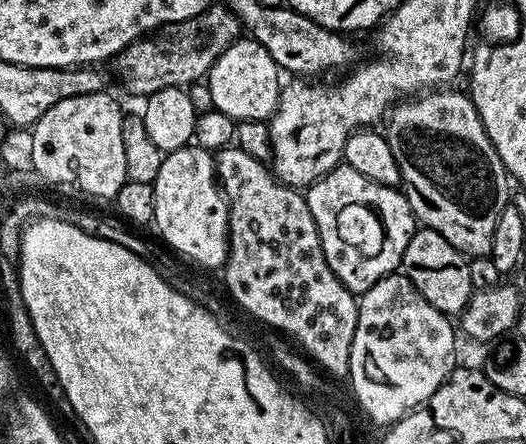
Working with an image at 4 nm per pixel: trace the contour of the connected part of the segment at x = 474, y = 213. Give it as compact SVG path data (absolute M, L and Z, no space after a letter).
M440 87L397 104L387 114L386 136L390 151L394 151L394 159L398 159L402 192L417 222L438 231L446 243L450 243L465 257L484 259L492 252L495 224L510 201L510 174L486 135L471 96L452 88L456 87Z

